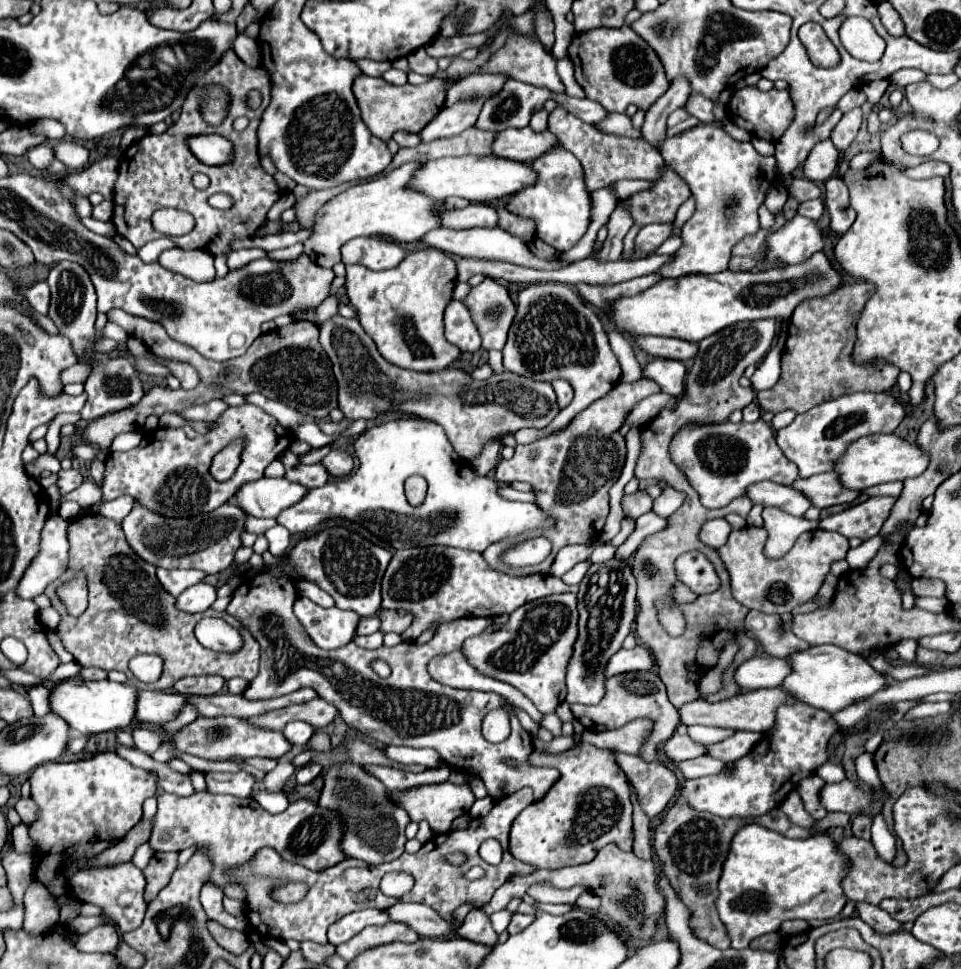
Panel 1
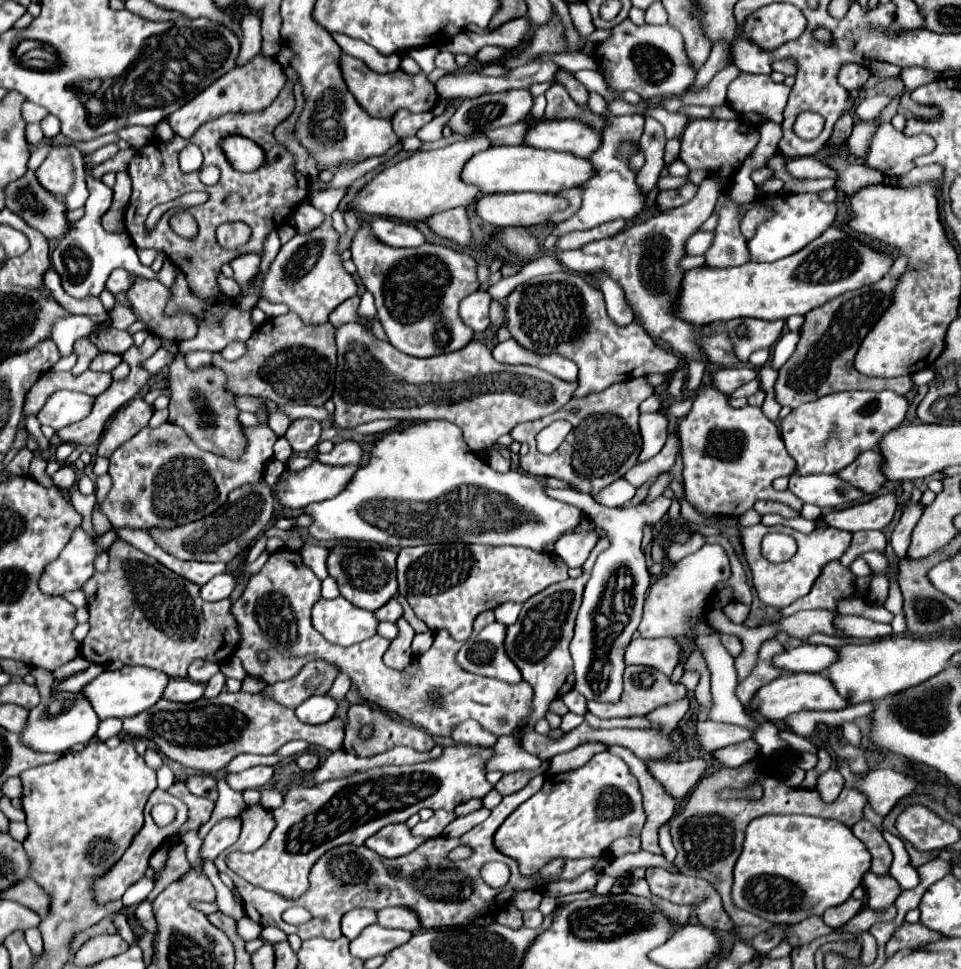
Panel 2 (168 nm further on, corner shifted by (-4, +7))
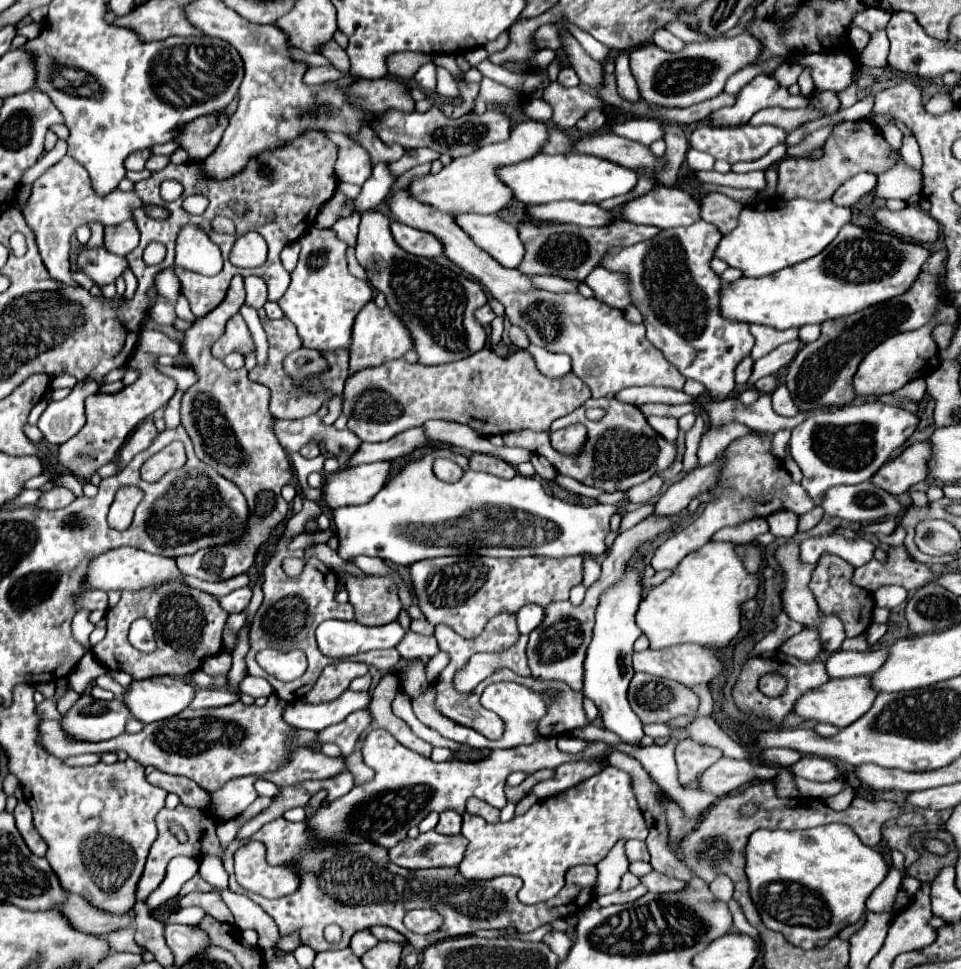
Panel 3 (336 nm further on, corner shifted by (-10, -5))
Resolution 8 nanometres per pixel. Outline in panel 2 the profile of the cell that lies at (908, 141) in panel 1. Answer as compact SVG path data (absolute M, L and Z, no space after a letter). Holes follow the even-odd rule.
M885 123L877 128L871 140L871 148L865 164L889 174L903 176L913 166L913 158L921 154L931 154L935 150L935 140L927 134L905 136L900 134L891 123Z

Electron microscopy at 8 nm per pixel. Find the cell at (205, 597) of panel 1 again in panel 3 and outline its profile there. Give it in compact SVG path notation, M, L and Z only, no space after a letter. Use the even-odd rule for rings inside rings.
M249 586L239 588L239 590L235 590L235 592L219 598L221 608L223 608L225 612L229 612L229 614L233 614L233 612L243 612L243 610L249 606L249 602L251 602L251 588L249 588Z

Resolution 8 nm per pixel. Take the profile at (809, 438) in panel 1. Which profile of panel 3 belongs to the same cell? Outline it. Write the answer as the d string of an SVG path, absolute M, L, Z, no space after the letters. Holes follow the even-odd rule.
M881 402L813 414L791 430L789 452L803 472L801 486L807 490L813 504L819 506L819 500L825 498L829 488L871 480L875 472L893 456L893 452L915 432L917 424L919 418L911 412Z

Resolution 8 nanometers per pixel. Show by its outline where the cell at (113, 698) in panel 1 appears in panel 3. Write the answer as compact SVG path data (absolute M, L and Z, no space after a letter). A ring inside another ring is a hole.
M153 676L131 682L123 700L137 720L151 724L177 716L191 704L193 696L195 688L183 678Z

